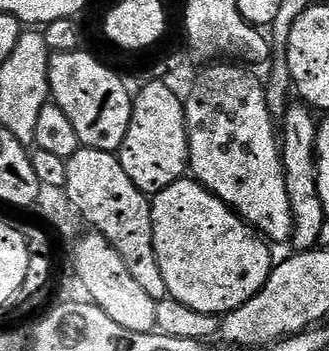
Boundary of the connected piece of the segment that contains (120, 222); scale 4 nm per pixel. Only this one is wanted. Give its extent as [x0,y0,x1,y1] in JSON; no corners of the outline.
[66,147,167,301]

